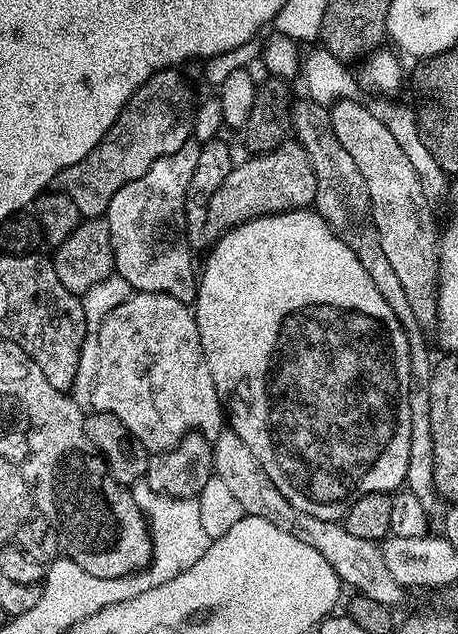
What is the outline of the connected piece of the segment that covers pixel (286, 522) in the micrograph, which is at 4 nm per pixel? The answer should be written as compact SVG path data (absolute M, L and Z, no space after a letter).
M233 431L219 432L213 438L212 448L214 476L224 479L224 484L239 501L243 514L268 519L268 523L276 523L280 531L288 531L288 535L308 543L308 547L315 551L320 551L320 555L324 555L324 559L332 563L332 571L336 571L343 586L350 588L351 585L361 596L376 599L376 603L398 607L404 590L400 583L396 583L396 579L392 579L392 574L384 564L379 542L360 539L357 535L350 534L338 521L316 519L312 515L296 511L296 507L292 507L292 503L288 503L282 498L280 491L276 491L272 479L268 479L268 475L260 467L256 455L248 451L248 443L244 443L244 439L237 437Z

